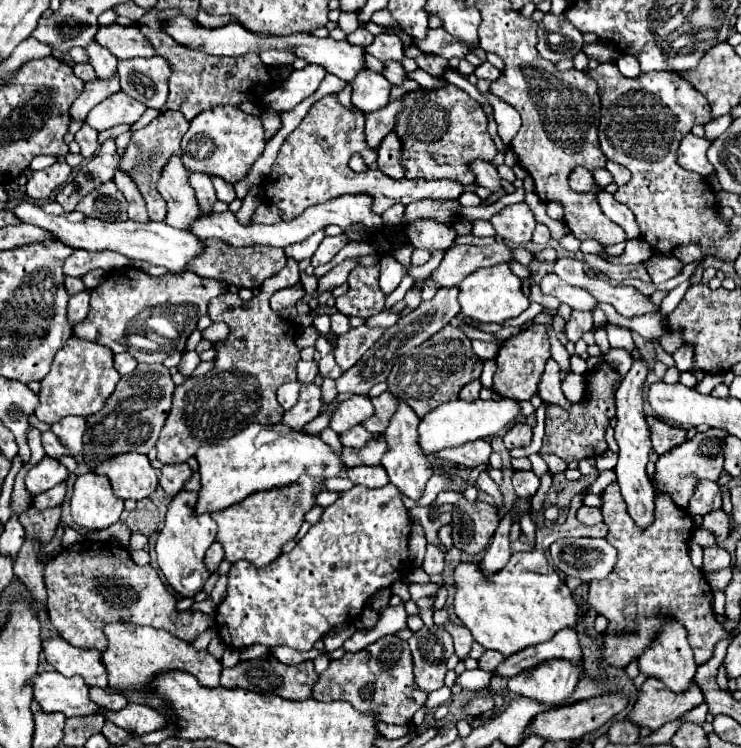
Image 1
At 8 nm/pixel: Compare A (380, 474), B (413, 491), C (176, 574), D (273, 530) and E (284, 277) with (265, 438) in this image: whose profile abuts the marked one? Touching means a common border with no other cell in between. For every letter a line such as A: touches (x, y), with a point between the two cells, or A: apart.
A: touches (363, 464)
B: touches (386, 448)
C: touches (195, 504)
D: touches (267, 489)
E: touches (236, 433)

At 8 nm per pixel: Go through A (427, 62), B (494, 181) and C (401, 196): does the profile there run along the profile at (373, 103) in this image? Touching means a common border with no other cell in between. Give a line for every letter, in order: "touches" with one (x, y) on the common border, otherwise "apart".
A: apart
B: apart
C: touches (360, 110)

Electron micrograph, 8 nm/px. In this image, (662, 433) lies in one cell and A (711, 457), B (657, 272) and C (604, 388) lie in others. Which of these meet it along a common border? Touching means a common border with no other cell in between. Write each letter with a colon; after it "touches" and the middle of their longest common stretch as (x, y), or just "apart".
A: touches (673, 447)
B: apart
C: apart

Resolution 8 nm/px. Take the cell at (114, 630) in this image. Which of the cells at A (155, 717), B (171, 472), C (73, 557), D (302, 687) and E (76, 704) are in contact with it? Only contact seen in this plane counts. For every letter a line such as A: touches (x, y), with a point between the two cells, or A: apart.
A: touches (143, 703)
B: apart
C: touches (141, 625)
D: touches (219, 676)
E: apart

